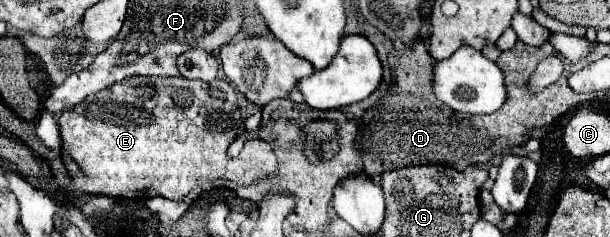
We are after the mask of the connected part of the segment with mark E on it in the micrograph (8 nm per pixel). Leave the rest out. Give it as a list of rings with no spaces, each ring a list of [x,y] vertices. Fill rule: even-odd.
[[[130,77],[122,83],[114,83],[108,89],[88,95],[84,103],[64,111],[58,119],[62,135],[62,159],[74,179],[78,193],[98,193],[126,199],[150,199],[160,195],[174,201],[186,197],[194,187],[202,185],[204,179],[228,179],[236,185],[252,185],[276,175],[278,161],[266,141],[250,140],[236,159],[226,155],[228,145],[238,135],[238,125],[240,109],[236,103],[236,91],[228,81],[218,79],[218,87],[212,87],[184,77]],[[160,89],[168,89],[168,95],[156,93]]]

